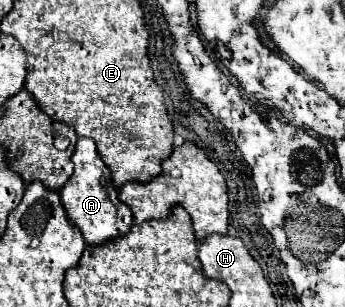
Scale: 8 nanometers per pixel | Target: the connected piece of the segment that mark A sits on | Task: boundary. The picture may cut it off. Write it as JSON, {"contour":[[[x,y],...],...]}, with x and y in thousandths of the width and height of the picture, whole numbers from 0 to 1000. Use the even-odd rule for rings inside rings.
{"contour":[[[229,450],[212,502],[212,573],[177,612],[177,658],[194,691],[200,723],[235,749],[258,801],[287,801],[362,769],[380,749],[386,704],[380,684],[339,645],[339,619],[322,599],[316,547],[281,502],[281,476],[264,450]]]}

